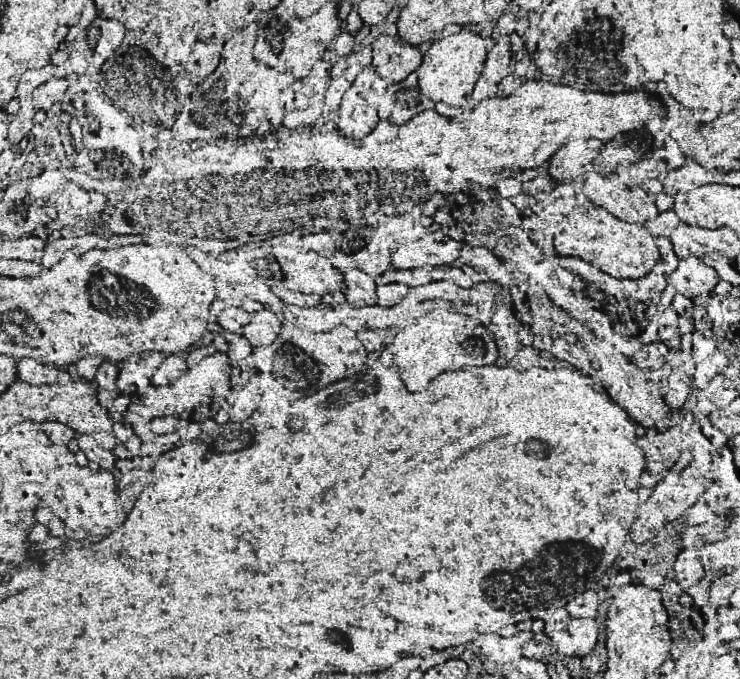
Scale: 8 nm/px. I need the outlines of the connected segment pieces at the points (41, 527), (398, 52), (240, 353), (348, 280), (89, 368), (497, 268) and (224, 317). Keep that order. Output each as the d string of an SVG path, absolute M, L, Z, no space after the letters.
M36 524L34 530L32 530L32 534L30 534L30 542L36 546L36 544L42 544L44 540L48 540L48 538L50 538L48 526L46 524Z
M378 36L372 40L372 68L388 82L400 82L408 74L416 72L422 62L422 50L418 46L400 44L390 36Z
M234 334L234 340L230 342L230 358L232 360L240 360L246 354L250 354L252 346L242 338L242 334Z
M362 272L344 274L344 296L348 306L376 304L376 282Z
M88 356L88 358L78 358L78 360L74 362L74 368L76 368L76 374L78 374L82 380L92 380L92 378L94 378L94 370L96 370L98 364L100 364L100 358Z
M662 212L656 220L660 226L660 234L654 238L656 248L662 254L660 264L650 270L648 274L642 274L638 278L614 278L604 272L600 272L594 264L578 258L578 256L566 256L554 252L554 234L546 230L540 240L532 240L524 228L508 226L494 230L488 236L486 244L478 244L472 248L462 248L456 262L452 262L456 268L460 264L460 270L466 274L470 282L494 282L498 286L506 286L510 282L518 284L532 284L538 290L542 290L560 310L564 310L568 316L576 318L578 322L592 328L596 338L600 342L608 342L614 350L620 350L624 356L632 356L632 352L648 342L654 342L658 338L656 330L656 310L652 308L652 300L660 298L664 284L664 274L670 272L676 266L676 254L672 248L672 242L668 238L668 230L674 230L682 224L682 220L672 212Z
M224 308L216 322L224 328L224 330L230 330L230 332L240 332L248 322L250 322L250 314L244 312L242 308Z

